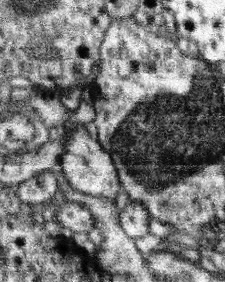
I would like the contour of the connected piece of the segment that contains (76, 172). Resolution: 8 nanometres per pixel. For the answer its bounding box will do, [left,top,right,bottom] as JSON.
[60,124,122,198]

